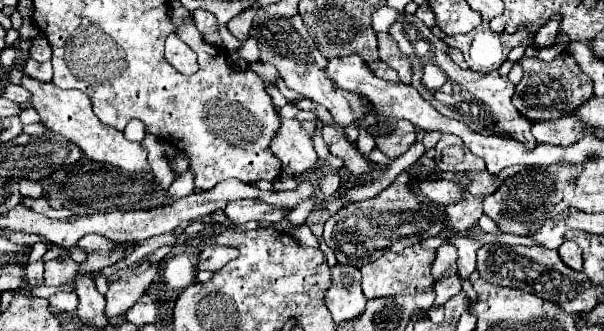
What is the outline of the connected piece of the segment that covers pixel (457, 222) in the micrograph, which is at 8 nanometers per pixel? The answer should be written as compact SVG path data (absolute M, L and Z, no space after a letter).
M467 171L465 179L455 179L455 173L441 173L443 179L455 181L461 189L461 199L447 205L447 227L451 233L461 233L473 227L483 215L483 197L501 187L497 175L489 171Z

